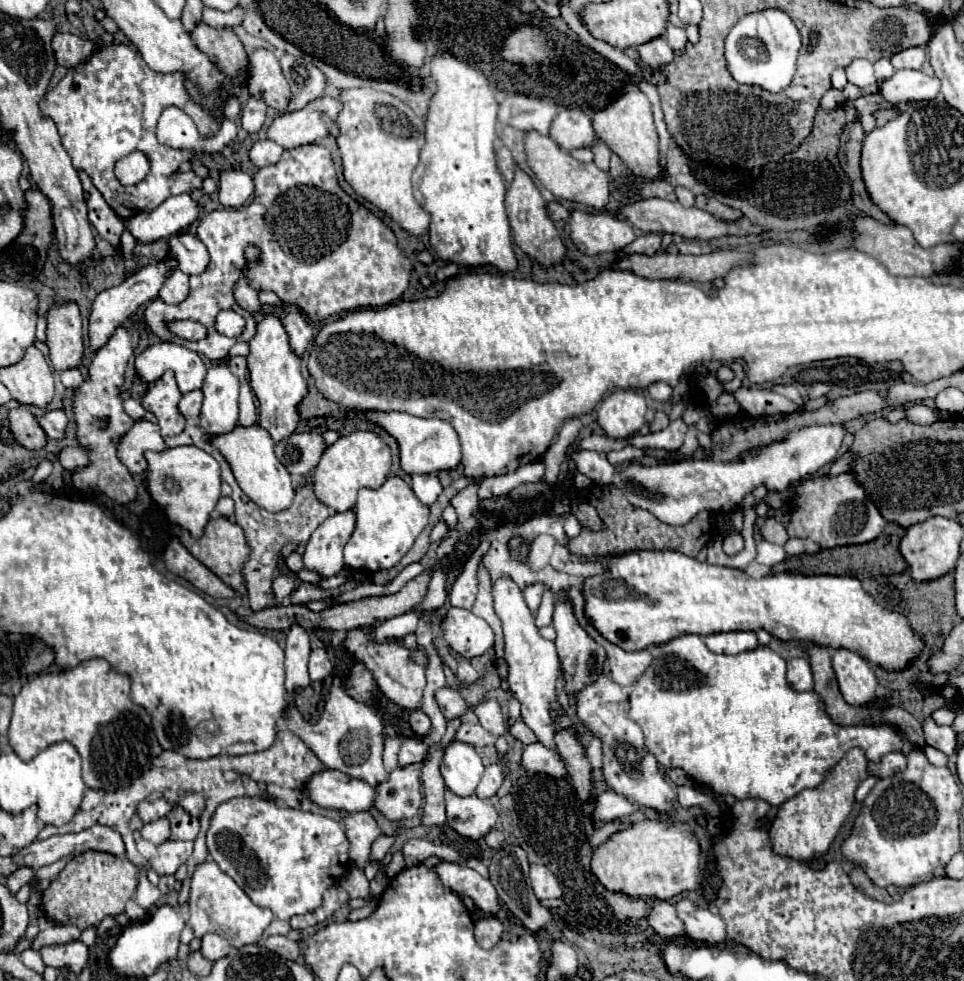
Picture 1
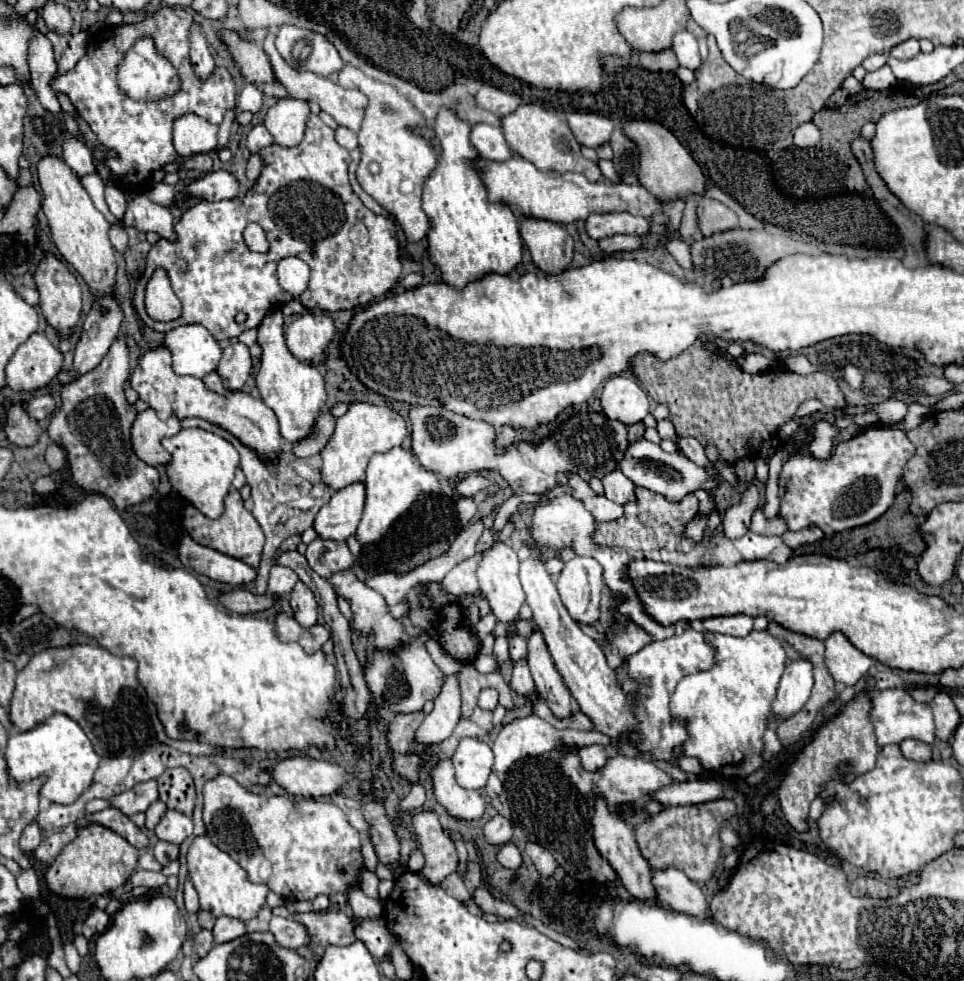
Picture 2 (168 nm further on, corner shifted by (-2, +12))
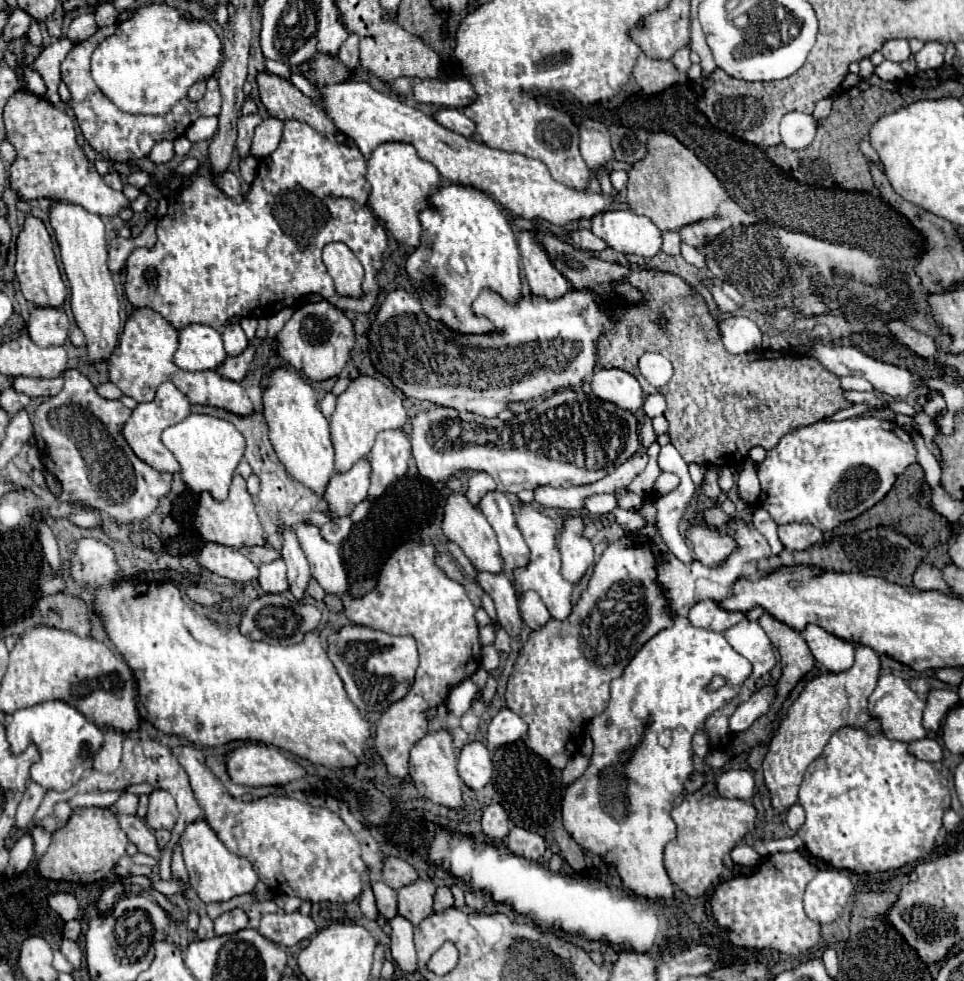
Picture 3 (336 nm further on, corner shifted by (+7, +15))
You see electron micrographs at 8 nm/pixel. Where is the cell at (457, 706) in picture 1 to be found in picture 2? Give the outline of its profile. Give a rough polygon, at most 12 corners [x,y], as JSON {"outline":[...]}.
{"outline":[[415,637],[373,653],[365,681],[379,709],[421,711],[447,677]]}

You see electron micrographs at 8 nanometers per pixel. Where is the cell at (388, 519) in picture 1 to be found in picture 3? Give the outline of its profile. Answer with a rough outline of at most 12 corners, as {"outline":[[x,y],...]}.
{"outline":[[384,430],[368,454],[374,500],[408,472],[404,430]]}

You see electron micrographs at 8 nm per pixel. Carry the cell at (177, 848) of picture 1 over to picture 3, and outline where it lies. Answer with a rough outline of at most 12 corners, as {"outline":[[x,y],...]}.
{"outline":[[152,790],[146,824],[172,830],[178,810],[166,790]]}

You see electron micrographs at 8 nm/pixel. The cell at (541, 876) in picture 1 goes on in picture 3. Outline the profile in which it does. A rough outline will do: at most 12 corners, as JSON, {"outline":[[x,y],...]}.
{"outline":[[516,826],[506,846],[518,856],[540,860],[546,840]]}

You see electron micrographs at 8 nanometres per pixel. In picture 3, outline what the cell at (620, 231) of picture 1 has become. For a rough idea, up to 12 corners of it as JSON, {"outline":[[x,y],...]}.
{"outline":[[632,210],[592,218],[592,232],[622,254],[652,258],[662,232]]}

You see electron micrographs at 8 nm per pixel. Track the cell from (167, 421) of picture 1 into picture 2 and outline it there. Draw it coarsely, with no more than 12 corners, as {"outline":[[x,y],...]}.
{"outline":[[147,351],[129,379],[159,419],[199,417],[277,465],[275,413],[243,391],[217,395]]}

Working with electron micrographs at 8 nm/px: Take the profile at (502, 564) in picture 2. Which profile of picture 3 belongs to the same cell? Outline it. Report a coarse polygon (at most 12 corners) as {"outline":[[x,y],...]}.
{"outline":[[450,492],[442,532],[482,572],[502,572],[492,526]]}

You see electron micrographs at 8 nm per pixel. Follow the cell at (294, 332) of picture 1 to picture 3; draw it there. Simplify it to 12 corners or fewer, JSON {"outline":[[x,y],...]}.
{"outline":[[328,300],[300,306],[278,354],[310,382],[336,378],[352,320]]}

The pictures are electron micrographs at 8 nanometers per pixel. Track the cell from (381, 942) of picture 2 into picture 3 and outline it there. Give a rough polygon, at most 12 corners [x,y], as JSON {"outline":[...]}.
{"outline":[[300,912],[266,914],[258,932],[280,946],[314,936],[316,924]]}

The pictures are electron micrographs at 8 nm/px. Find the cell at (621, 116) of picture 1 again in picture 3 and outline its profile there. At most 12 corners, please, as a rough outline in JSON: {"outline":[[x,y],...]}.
{"outline":[[650,136],[628,208],[660,230],[718,216],[730,194],[674,136]]}

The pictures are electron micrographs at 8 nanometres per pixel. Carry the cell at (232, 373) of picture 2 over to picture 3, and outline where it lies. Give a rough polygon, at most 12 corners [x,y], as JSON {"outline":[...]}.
{"outline":[[238,322],[224,326],[222,338],[228,356],[248,344]]}

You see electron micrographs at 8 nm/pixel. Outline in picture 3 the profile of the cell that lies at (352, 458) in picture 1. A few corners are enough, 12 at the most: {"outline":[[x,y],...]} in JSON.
{"outline":[[354,378],[330,418],[336,470],[368,456],[378,432],[402,428],[394,388]]}

